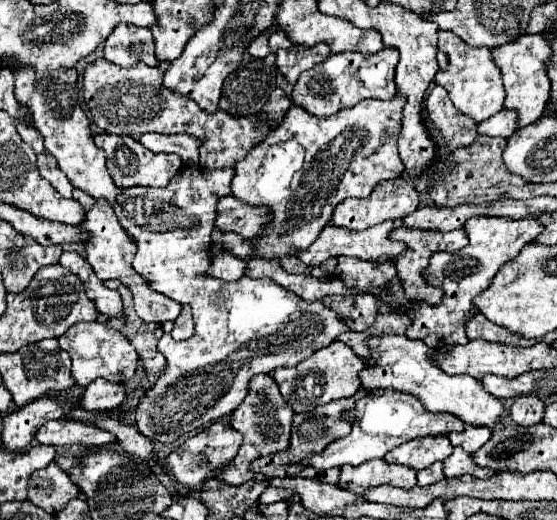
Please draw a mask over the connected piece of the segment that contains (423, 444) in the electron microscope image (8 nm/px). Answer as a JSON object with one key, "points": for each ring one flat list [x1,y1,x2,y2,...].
{"points":[[426,436,426,438,416,438,394,448,392,452,384,456,384,460,390,464,408,466,418,472,432,466,438,460,440,462,446,460,450,454,452,454,452,444,446,436,436,436,436,438]]}

